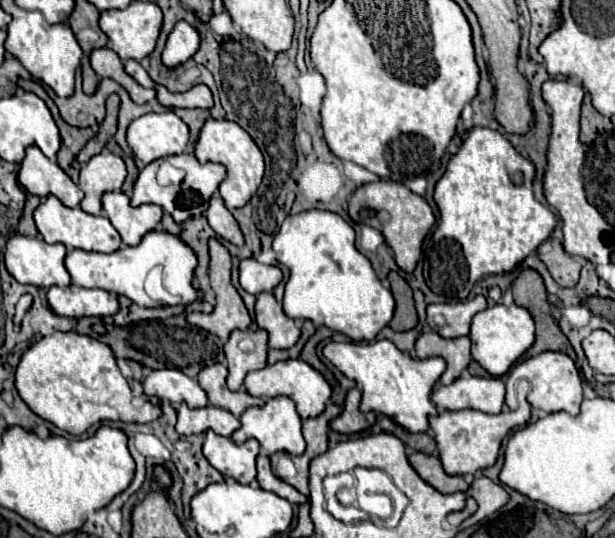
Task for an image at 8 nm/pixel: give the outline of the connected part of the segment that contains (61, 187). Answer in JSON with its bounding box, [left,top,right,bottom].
[18,145,84,207]

